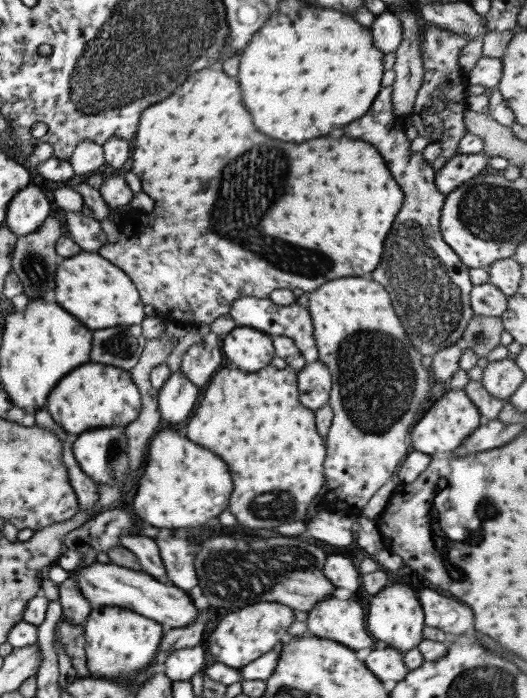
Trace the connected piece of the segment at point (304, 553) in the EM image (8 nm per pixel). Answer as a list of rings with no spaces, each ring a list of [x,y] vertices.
[[[280,535],[269,540],[235,540],[229,536],[215,536],[200,544],[194,558],[195,574],[198,578],[198,587],[203,593],[202,603],[210,608],[228,608],[236,611],[244,606],[254,605],[258,602],[276,602],[284,604],[292,610],[308,612],[313,605],[332,594],[334,586],[323,574],[325,552],[307,541],[293,540],[293,537]]]

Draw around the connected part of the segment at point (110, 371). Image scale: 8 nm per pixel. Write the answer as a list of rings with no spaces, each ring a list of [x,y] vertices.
[[[81,364],[57,381],[43,406],[51,418],[67,433],[81,434],[93,428],[125,426],[139,414],[140,394],[130,372],[103,364]]]

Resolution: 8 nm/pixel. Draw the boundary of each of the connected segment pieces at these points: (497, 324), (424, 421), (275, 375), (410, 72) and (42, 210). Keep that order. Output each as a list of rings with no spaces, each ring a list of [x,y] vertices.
[[[472,315],[460,336],[464,348],[469,348],[478,358],[499,345],[499,334],[502,327],[500,317]]]
[[[452,389],[444,393],[429,408],[424,408],[414,425],[410,428],[409,436],[412,450],[430,456],[448,454],[461,446],[464,438],[479,426],[477,408],[467,398],[463,389]]]
[[[270,364],[255,372],[231,370],[229,366],[216,372],[185,426],[187,440],[219,454],[227,464],[231,482],[235,484],[229,498],[229,510],[241,526],[272,529],[301,520],[307,504],[324,485],[322,466],[326,451],[324,441],[315,432],[313,412],[297,402],[296,372],[288,368],[277,369]]]
[[[407,9],[396,11],[395,14],[402,26],[402,35],[394,53],[391,68],[395,78],[391,86],[392,111],[396,116],[407,116],[423,80],[422,58],[419,50],[421,34],[417,27],[414,12]]]
[[[28,183],[9,200],[3,224],[7,225],[16,237],[27,236],[41,226],[49,212],[51,206],[45,194],[37,186]]]

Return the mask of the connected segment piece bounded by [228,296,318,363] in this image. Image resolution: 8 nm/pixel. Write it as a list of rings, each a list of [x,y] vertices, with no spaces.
[[[253,296],[240,297],[233,301],[228,315],[235,321],[237,327],[248,326],[271,337],[286,336],[291,338],[305,363],[318,360],[317,347],[312,333],[312,322],[303,300],[298,300],[298,302],[288,306],[277,306],[268,299],[253,298]]]

